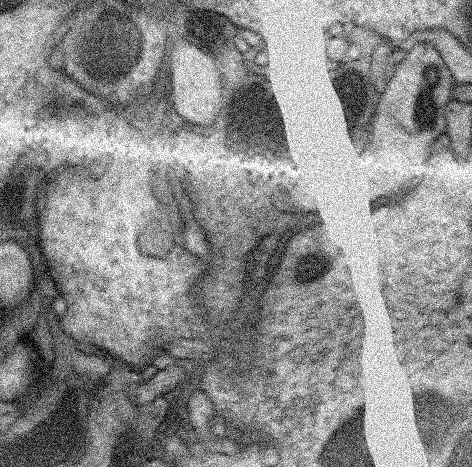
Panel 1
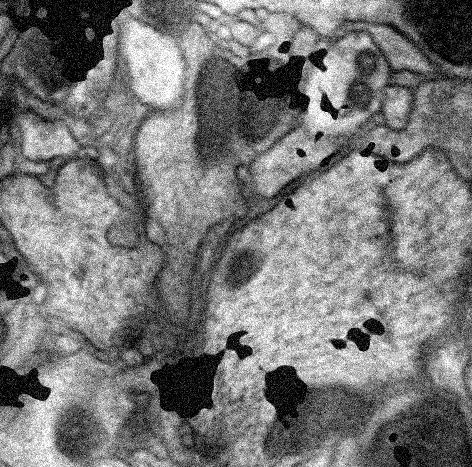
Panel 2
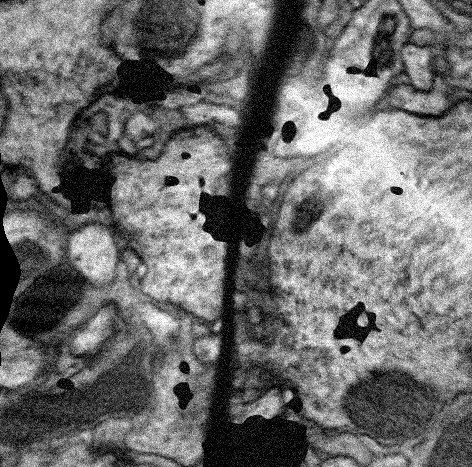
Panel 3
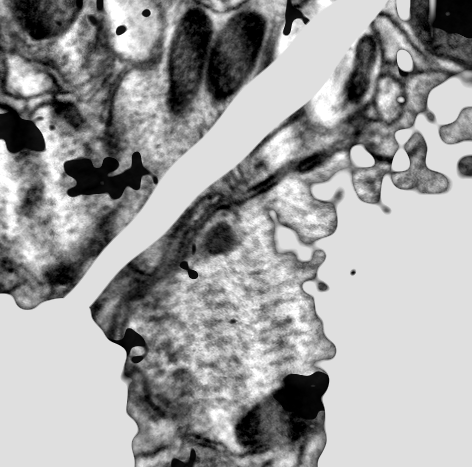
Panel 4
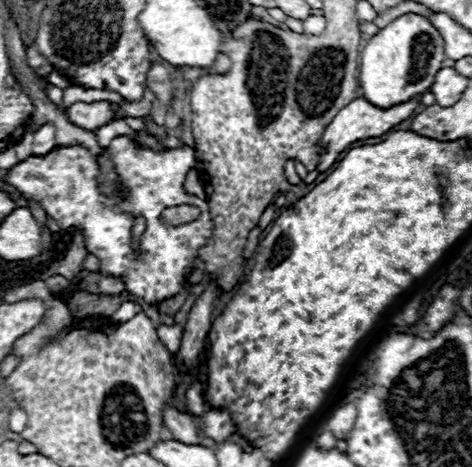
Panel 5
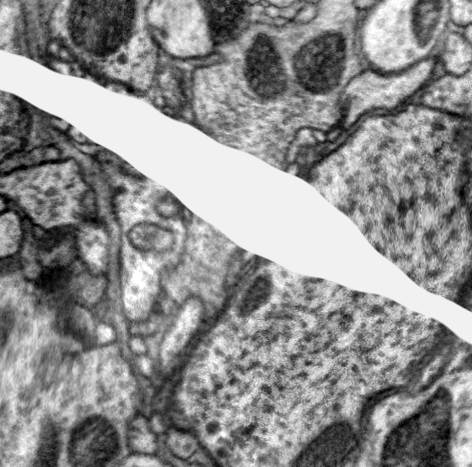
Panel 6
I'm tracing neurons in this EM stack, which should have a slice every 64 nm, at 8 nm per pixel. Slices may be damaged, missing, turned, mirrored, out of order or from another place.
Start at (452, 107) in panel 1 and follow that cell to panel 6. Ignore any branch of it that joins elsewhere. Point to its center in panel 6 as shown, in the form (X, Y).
(458, 54)

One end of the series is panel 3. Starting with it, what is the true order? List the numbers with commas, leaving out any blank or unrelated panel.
3, 1, 2, 4, 5, 6

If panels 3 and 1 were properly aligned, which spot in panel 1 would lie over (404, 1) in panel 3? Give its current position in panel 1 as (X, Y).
(445, 53)

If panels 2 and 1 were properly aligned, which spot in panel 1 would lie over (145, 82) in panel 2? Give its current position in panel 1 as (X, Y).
(183, 95)

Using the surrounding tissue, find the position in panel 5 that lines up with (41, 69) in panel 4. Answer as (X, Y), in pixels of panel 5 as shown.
(101, 97)

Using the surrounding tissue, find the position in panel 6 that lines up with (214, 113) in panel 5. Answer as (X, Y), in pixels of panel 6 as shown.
(214, 97)

